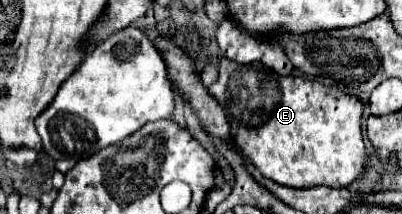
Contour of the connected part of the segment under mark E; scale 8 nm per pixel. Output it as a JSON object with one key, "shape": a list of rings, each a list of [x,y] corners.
{"shape":[[[221,58],[219,78],[209,88],[209,92],[227,112],[237,146],[247,158],[251,158],[251,162],[265,178],[291,188],[343,188],[361,174],[365,146],[361,136],[363,104],[359,98],[347,96],[343,92],[331,92],[331,86],[307,80],[303,76],[279,76],[261,62],[237,64],[227,58]]]}

